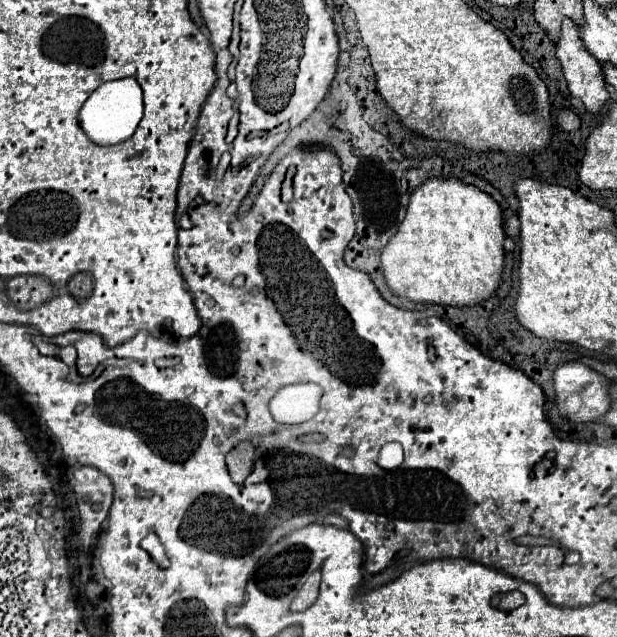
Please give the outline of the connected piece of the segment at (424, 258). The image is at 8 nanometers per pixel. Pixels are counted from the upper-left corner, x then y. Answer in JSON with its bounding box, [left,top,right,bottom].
[382,179,504,307]

